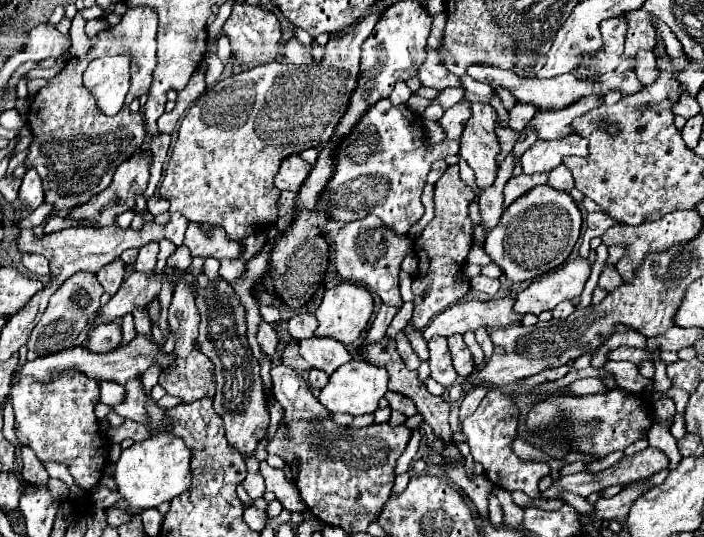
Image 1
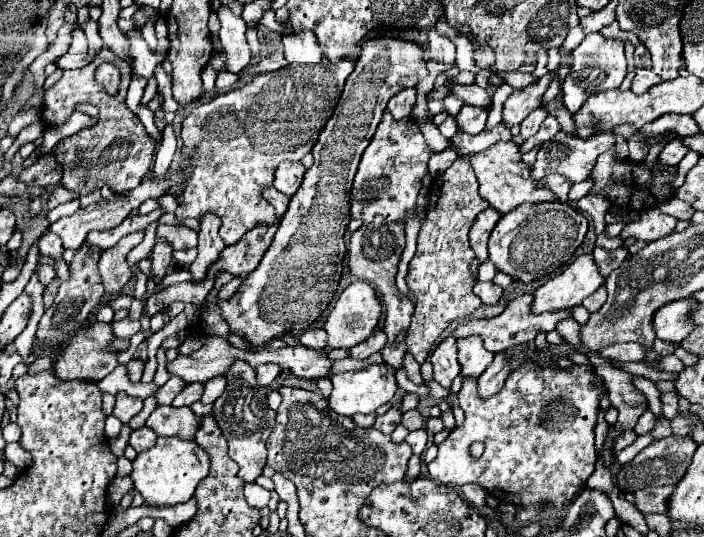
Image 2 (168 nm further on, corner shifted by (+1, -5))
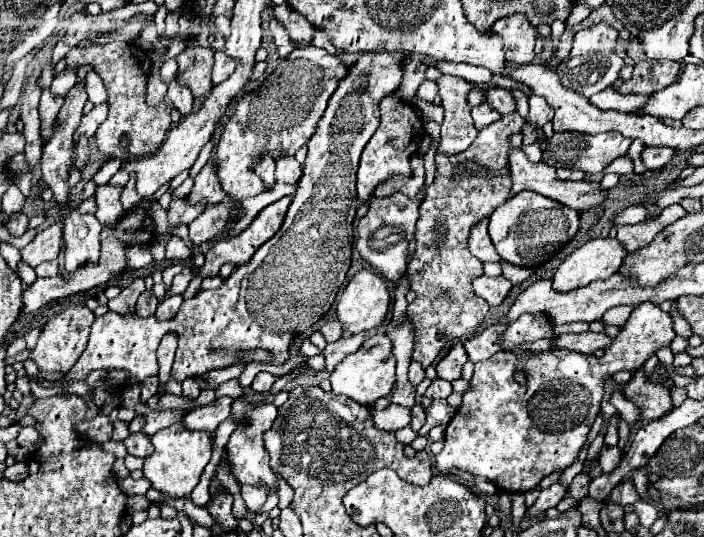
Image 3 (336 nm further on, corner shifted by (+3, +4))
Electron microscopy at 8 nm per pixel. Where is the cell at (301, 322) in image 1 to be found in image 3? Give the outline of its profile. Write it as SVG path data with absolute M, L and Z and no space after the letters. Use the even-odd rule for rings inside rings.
M332 320L332 322L326 322L322 328L320 328L322 336L326 338L326 342L334 342L342 336L342 324L338 320Z

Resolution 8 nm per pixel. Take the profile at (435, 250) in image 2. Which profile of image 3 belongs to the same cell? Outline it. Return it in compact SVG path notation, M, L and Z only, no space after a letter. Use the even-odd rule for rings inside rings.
M518 112L504 114L498 122L486 126L462 154L436 158L436 178L428 188L426 200L420 204L416 252L408 262L410 288L416 292L416 300L408 304L408 314L416 328L412 360L418 360L424 368L434 364L448 342L474 334L488 312L488 302L472 290L472 280L482 274L482 262L468 250L468 232L472 224L490 216L508 200L512 184L506 172L508 136L520 132L522 124L524 118Z

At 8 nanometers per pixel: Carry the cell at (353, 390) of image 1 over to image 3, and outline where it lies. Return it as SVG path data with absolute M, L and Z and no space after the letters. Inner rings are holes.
M376 332L370 334L368 340L360 346L358 352L346 356L336 370L330 374L330 382L332 382L332 392L338 396L346 396L362 406L370 406L374 404L378 398L390 394L394 382L396 382L396 374L394 374L394 366L396 360L390 352L390 338L384 332Z

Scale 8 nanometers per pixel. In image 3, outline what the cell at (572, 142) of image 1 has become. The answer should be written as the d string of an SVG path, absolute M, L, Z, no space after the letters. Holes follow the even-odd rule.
M554 132L552 138L546 140L546 150L542 152L542 160L550 166L562 166L562 168L576 168L582 172L598 174L602 172L614 158L624 156L630 140L622 138L614 132L600 132L600 134L574 134L574 132Z

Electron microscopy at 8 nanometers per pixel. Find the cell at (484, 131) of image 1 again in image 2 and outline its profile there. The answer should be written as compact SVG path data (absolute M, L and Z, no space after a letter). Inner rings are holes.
M498 141L496 145L472 155L472 167L476 171L480 183L480 195L494 207L500 215L512 211L520 203L542 203L542 201L558 201L558 197L544 187L538 187L538 181L530 177L530 167L522 161L520 149L516 143Z

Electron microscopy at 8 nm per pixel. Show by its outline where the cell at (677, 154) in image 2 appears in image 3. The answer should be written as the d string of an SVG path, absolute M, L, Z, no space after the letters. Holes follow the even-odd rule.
M644 148L642 152L642 160L648 170L666 166L672 160L672 156L674 156L674 150L670 148Z

